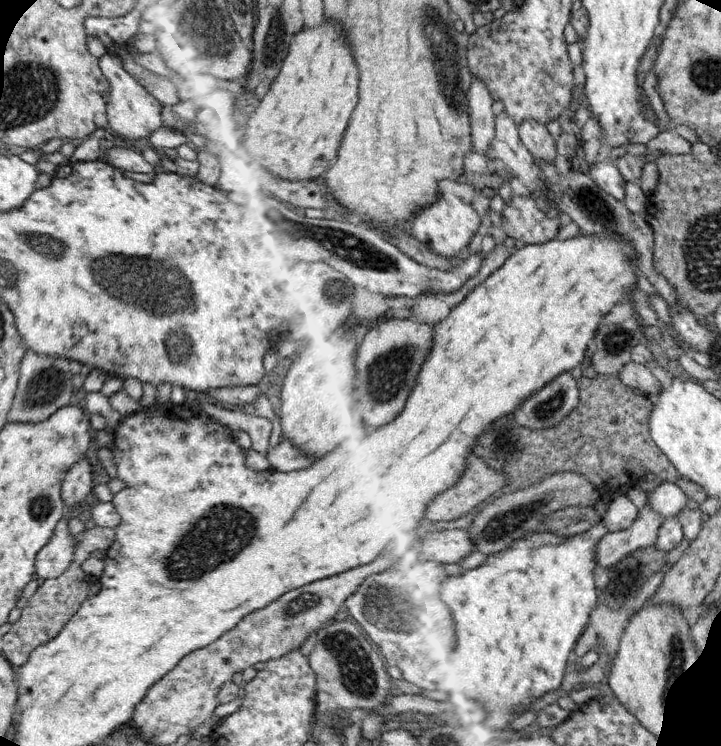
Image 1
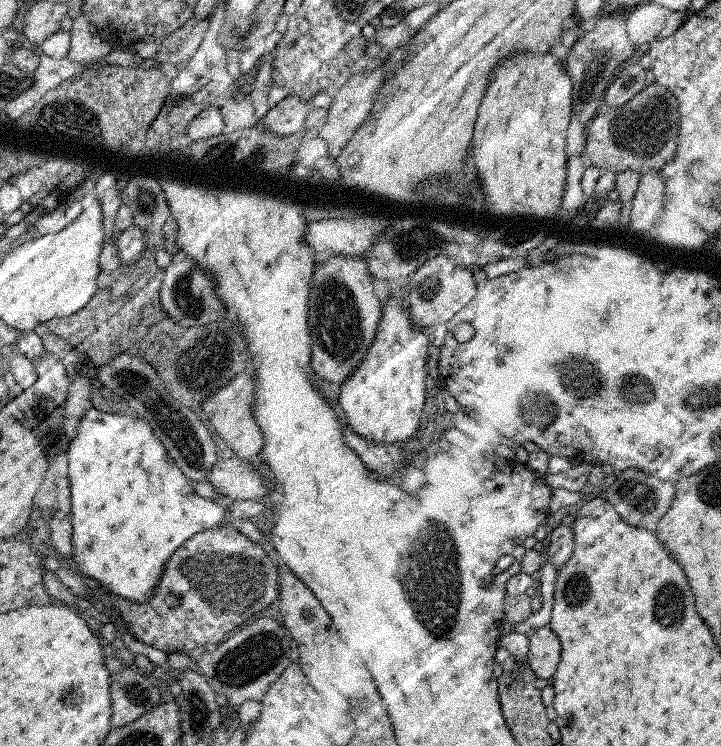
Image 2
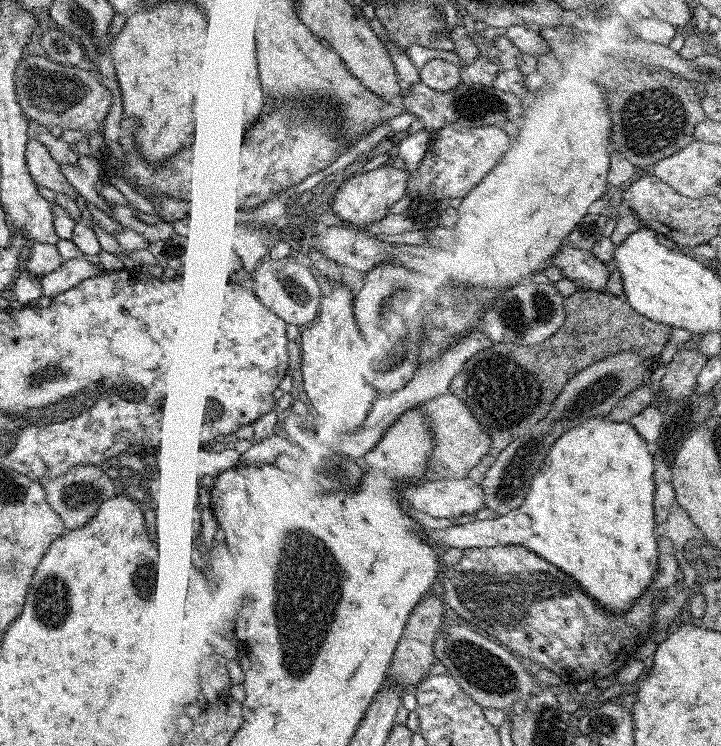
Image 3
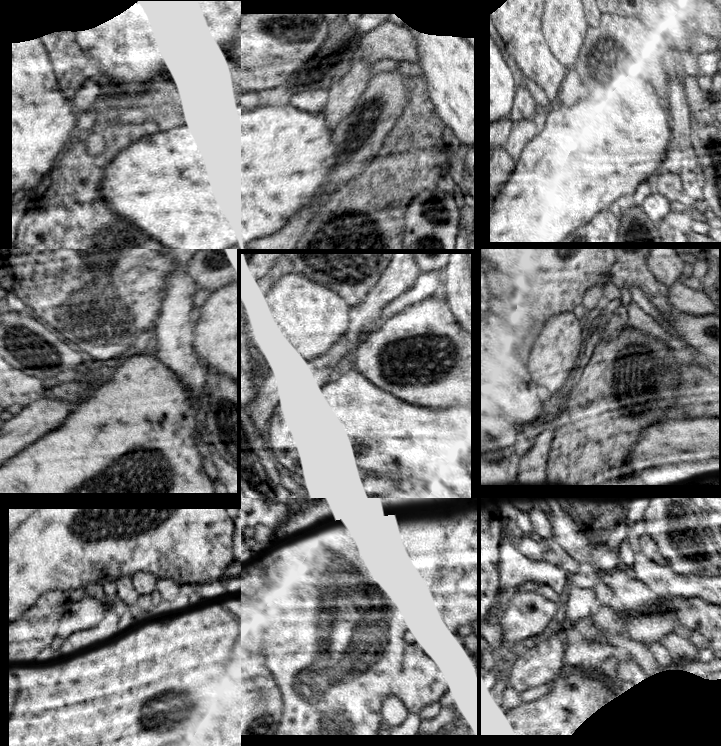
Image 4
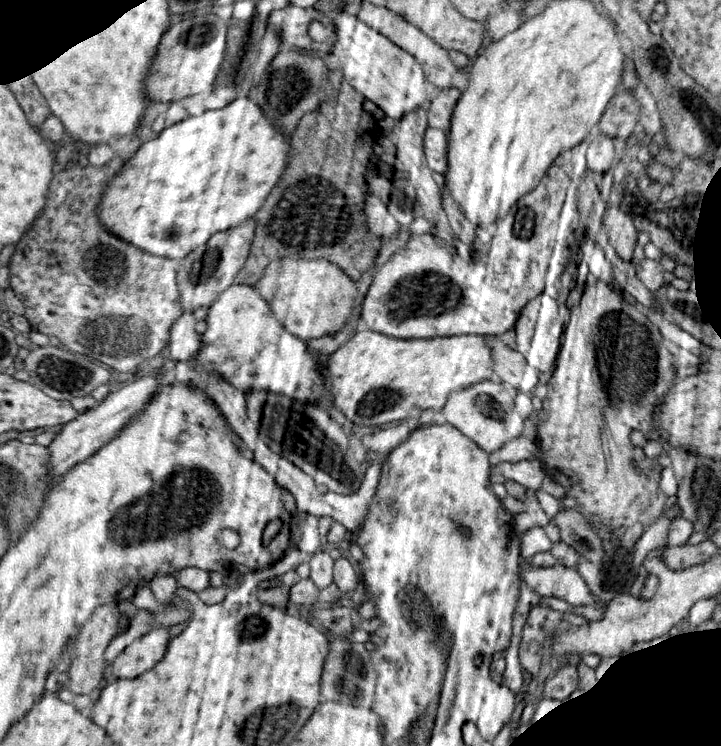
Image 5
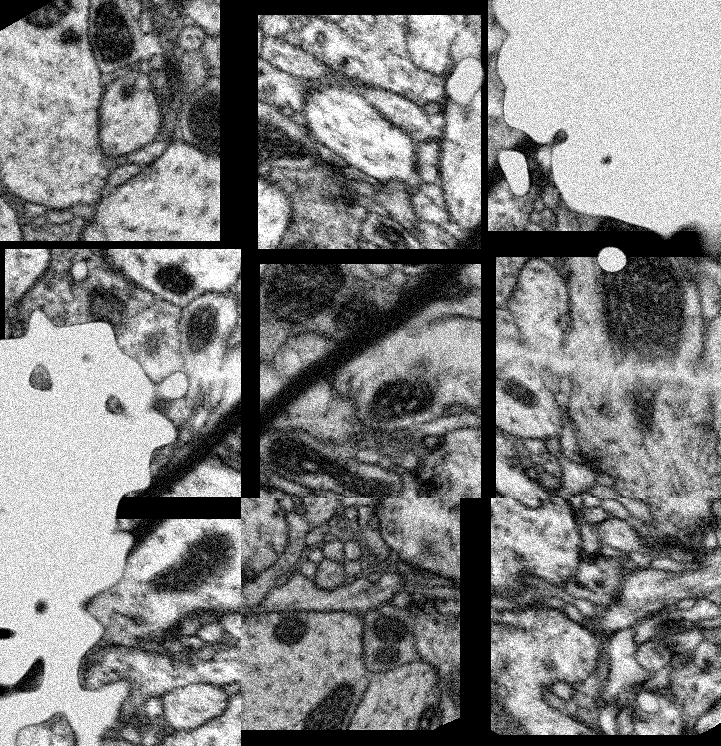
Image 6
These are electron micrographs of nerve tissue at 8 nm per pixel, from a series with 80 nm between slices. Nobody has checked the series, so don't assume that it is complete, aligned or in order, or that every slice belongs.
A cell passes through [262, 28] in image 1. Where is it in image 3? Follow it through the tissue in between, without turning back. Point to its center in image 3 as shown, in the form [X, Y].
[80, 7]

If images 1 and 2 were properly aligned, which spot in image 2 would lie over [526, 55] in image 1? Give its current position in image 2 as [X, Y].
[320, 45]

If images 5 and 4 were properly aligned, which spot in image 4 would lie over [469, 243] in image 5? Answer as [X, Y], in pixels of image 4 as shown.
[498, 283]

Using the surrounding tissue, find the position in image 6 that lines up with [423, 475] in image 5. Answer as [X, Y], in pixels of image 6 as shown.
[459, 470]

